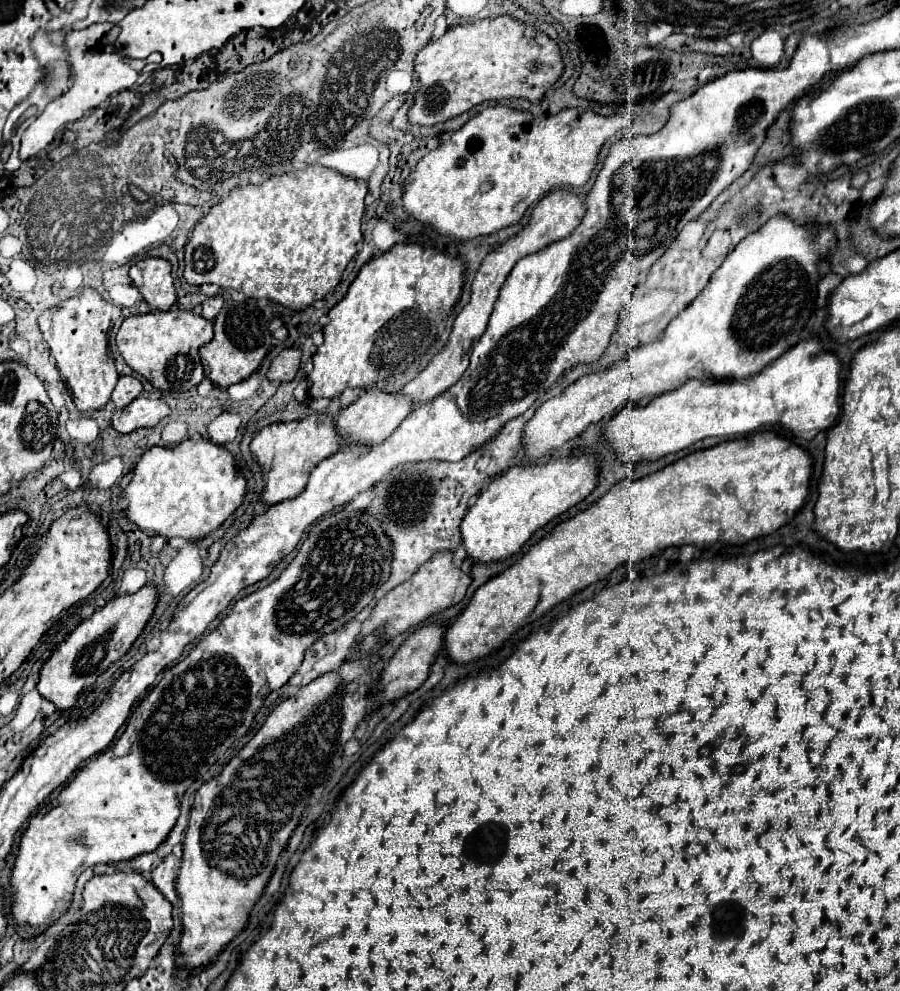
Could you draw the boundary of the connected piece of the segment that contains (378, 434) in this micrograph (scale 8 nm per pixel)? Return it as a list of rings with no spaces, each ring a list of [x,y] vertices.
[[[369,388],[359,396],[353,404],[343,408],[337,418],[337,430],[347,436],[347,442],[359,442],[359,444],[379,444],[381,440],[389,438],[395,428],[413,412],[413,402],[403,396],[399,390],[389,392],[385,388]]]

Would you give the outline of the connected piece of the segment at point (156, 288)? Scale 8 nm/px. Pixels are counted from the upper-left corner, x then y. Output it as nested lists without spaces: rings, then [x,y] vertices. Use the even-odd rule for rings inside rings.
[[[143,258],[131,266],[129,276],[153,310],[171,310],[177,302],[169,260]]]

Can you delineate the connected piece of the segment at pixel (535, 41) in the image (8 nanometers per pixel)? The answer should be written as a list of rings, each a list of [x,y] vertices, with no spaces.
[[[497,16],[453,26],[441,38],[431,40],[417,54],[415,72],[419,74],[419,90],[415,96],[415,104],[409,110],[409,122],[433,126],[489,100],[525,98],[529,102],[539,102],[545,90],[551,88],[563,74],[563,60],[559,54],[559,46],[547,34],[535,30],[531,24],[525,24],[517,18]]]

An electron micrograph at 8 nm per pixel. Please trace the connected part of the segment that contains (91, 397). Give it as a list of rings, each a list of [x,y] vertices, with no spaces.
[[[85,288],[75,298],[69,298],[59,306],[45,310],[39,318],[39,328],[57,362],[57,370],[65,380],[75,406],[81,412],[101,410],[109,402],[111,392],[119,380],[109,350],[109,330],[119,316],[121,308],[107,302],[97,290]]]

